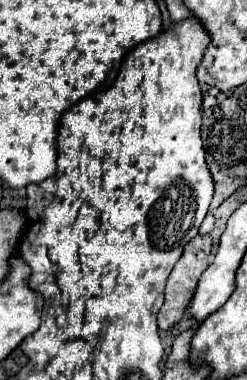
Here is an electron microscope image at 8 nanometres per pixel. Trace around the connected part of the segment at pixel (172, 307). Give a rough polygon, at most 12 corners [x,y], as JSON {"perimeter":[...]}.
{"perimeter":[[197,235],[171,271],[159,331],[185,313],[209,267],[211,235]]}

